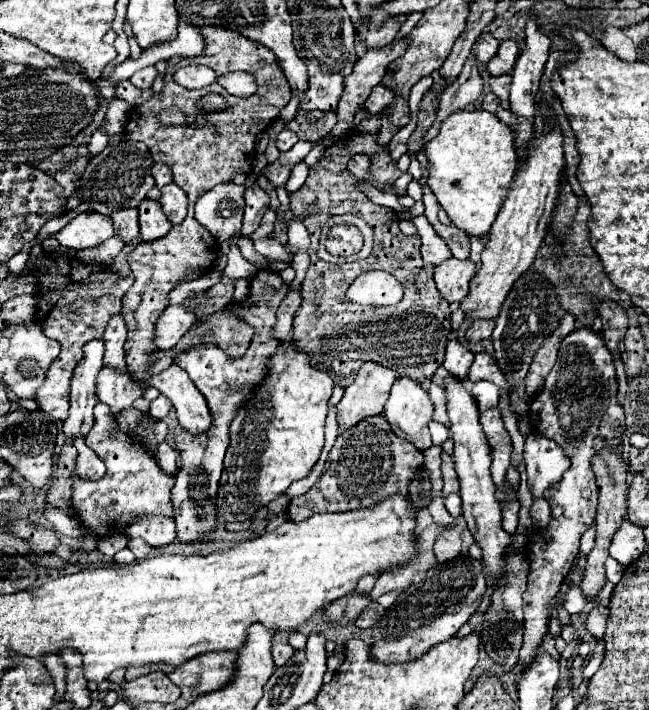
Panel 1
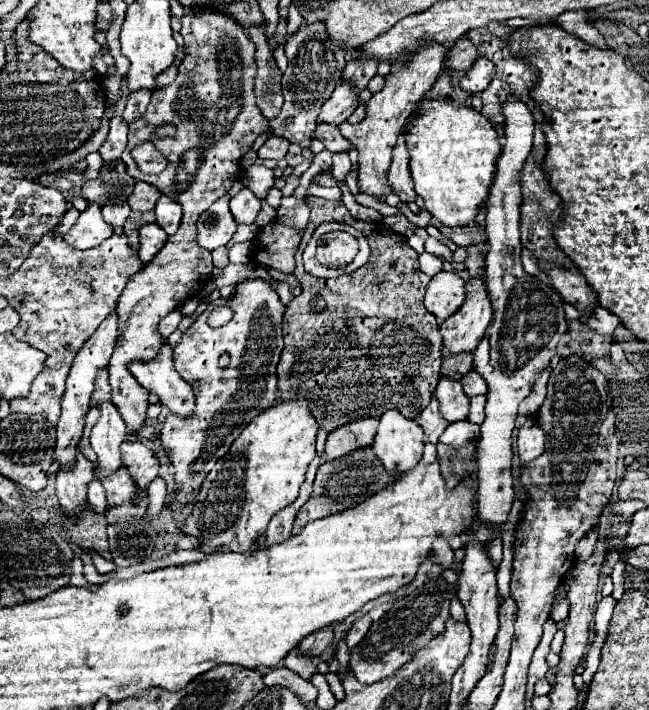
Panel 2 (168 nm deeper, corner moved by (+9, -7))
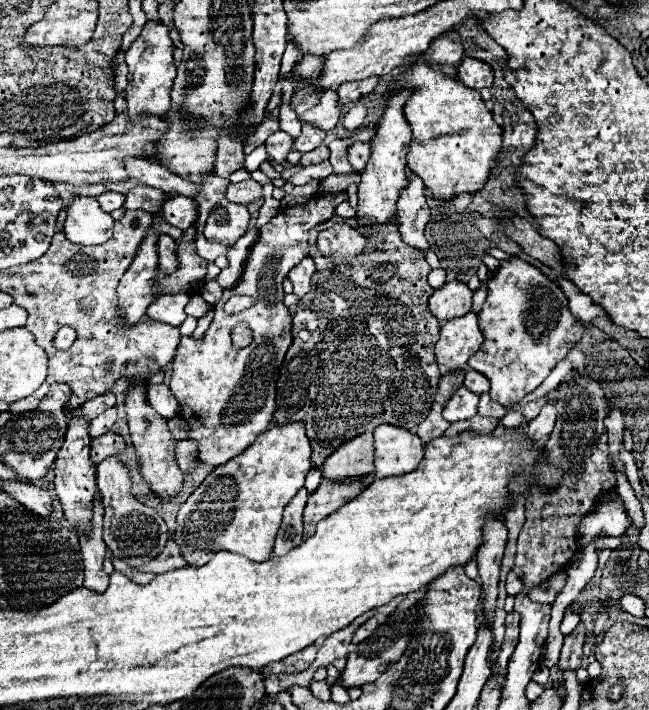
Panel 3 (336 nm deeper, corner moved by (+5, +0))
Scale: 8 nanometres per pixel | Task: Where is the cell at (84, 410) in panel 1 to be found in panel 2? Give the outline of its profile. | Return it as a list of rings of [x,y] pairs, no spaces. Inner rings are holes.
[[[77,449],[77,461],[73,461],[73,467],[69,471],[57,471],[55,473],[55,487],[57,487],[57,497],[61,507],[69,513],[75,515],[81,509],[87,507],[87,491],[85,485],[95,477],[93,463],[85,459],[81,449]]]

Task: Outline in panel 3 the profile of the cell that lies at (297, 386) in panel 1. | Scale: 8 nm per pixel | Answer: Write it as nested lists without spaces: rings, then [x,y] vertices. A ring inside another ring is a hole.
[[[305,424],[273,426],[273,430],[259,434],[245,452],[217,466],[181,506],[173,540],[181,548],[185,562],[203,566],[219,550],[241,554],[255,562],[269,560],[283,508],[303,488],[309,470],[311,444],[305,436]]]

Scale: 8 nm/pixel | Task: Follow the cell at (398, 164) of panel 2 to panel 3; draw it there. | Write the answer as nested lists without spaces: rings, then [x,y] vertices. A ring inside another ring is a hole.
[[[409,172],[409,186],[401,192],[397,202],[397,226],[399,234],[411,248],[417,248],[421,254],[429,250],[425,238],[425,224],[429,222],[429,206],[425,198],[423,180]]]

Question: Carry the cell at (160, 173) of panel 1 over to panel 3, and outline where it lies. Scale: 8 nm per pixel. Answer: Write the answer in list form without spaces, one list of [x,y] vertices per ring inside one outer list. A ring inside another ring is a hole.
[[[145,184],[135,186],[133,190],[129,190],[129,194],[125,196],[125,204],[123,208],[127,210],[145,210],[145,212],[157,212],[161,208],[163,202],[163,192]]]

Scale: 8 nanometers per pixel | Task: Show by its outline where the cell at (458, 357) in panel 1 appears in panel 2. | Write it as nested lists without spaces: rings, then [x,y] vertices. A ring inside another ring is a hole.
[[[443,375],[437,383],[435,397],[439,401],[439,411],[447,421],[461,421],[467,419],[469,413],[469,397],[465,395],[461,381],[455,377]]]

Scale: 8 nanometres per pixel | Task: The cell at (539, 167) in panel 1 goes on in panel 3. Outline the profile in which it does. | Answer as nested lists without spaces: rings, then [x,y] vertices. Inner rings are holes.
[[[469,312],[441,326],[441,336],[433,348],[433,354],[439,366],[445,366],[447,372],[457,372],[463,370],[469,356],[473,356],[481,344],[483,336],[477,326],[477,314]]]

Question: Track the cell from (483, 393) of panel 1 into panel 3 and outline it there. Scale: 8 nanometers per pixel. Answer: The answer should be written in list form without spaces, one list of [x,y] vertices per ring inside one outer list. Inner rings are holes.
[[[481,394],[481,400],[479,400],[479,414],[481,414],[481,416],[493,416],[493,418],[503,418],[503,416],[507,414],[507,410],[505,410],[505,408],[503,408],[501,404],[493,402],[489,394]]]

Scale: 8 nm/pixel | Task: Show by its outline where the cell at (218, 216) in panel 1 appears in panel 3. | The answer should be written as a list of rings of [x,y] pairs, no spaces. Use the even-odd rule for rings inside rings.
[[[223,198],[219,200],[219,204],[211,208],[203,236],[209,242],[233,246],[247,232],[249,222],[251,222],[251,214],[247,212],[247,206],[233,204],[227,198]]]

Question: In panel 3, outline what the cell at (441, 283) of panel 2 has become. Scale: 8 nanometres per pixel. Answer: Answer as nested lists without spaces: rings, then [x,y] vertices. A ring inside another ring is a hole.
[[[453,280],[433,292],[429,298],[429,308],[437,320],[451,320],[465,316],[471,310],[471,298],[473,292],[467,288],[467,284]]]

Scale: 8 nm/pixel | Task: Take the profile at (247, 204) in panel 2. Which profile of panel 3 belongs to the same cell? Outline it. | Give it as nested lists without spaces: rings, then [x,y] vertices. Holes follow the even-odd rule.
[[[247,178],[247,180],[239,182],[239,184],[229,184],[225,198],[229,198],[235,204],[245,204],[247,206],[253,200],[257,200],[261,194],[263,194],[261,184],[257,184],[253,178]]]

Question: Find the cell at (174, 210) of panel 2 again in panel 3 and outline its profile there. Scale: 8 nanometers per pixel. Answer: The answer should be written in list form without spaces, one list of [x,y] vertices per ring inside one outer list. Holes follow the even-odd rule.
[[[175,196],[163,204],[163,218],[181,230],[191,228],[199,218],[197,202],[187,196]]]

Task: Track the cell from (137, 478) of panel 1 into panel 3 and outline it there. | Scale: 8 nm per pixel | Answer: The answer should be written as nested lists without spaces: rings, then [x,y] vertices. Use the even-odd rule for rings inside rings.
[[[109,408],[105,410],[101,416],[97,416],[91,424],[89,424],[89,434],[91,438],[97,438],[101,434],[107,434],[113,426],[113,422],[117,420],[117,408]]]

